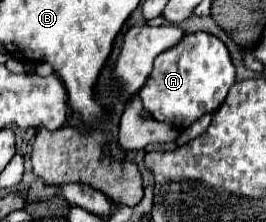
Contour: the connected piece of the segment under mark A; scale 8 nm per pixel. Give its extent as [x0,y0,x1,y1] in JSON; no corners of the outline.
[140,31,236,129]

